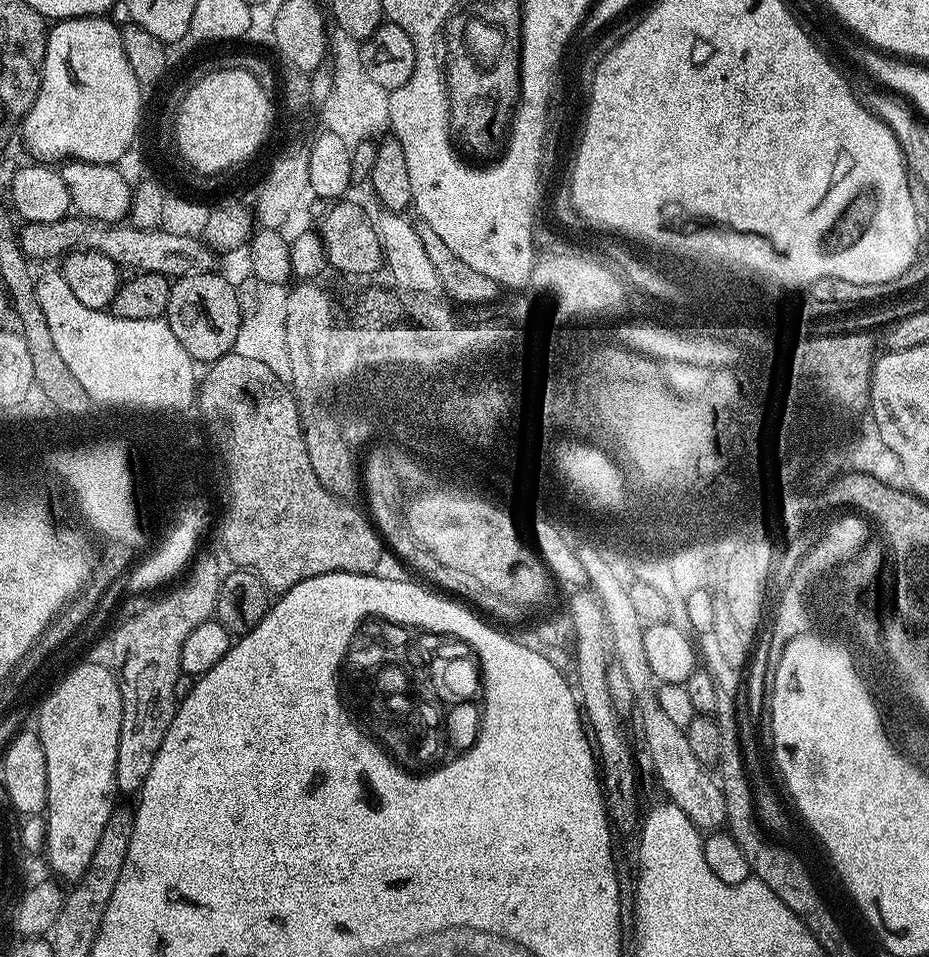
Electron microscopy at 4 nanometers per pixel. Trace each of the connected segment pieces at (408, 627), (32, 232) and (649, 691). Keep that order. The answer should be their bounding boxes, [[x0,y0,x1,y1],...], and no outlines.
[[332,612,488,780],[19,216,215,278],[602,594,726,830]]

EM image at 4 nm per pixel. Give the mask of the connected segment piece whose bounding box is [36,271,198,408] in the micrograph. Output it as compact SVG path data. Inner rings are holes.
M59 271L39 273L36 282L36 297L42 306L42 314L46 326L50 326L50 334L54 338L54 350L62 357L62 362L78 378L78 382L86 390L99 399L110 402L140 404L150 408L180 408L188 404L189 396L198 396L197 361L174 338L174 330L170 330L167 319L135 320L134 318L118 318L111 311L90 310L90 306L82 306L78 298L74 298L74 290L66 286L63 275ZM75 332L78 337L72 337Z

